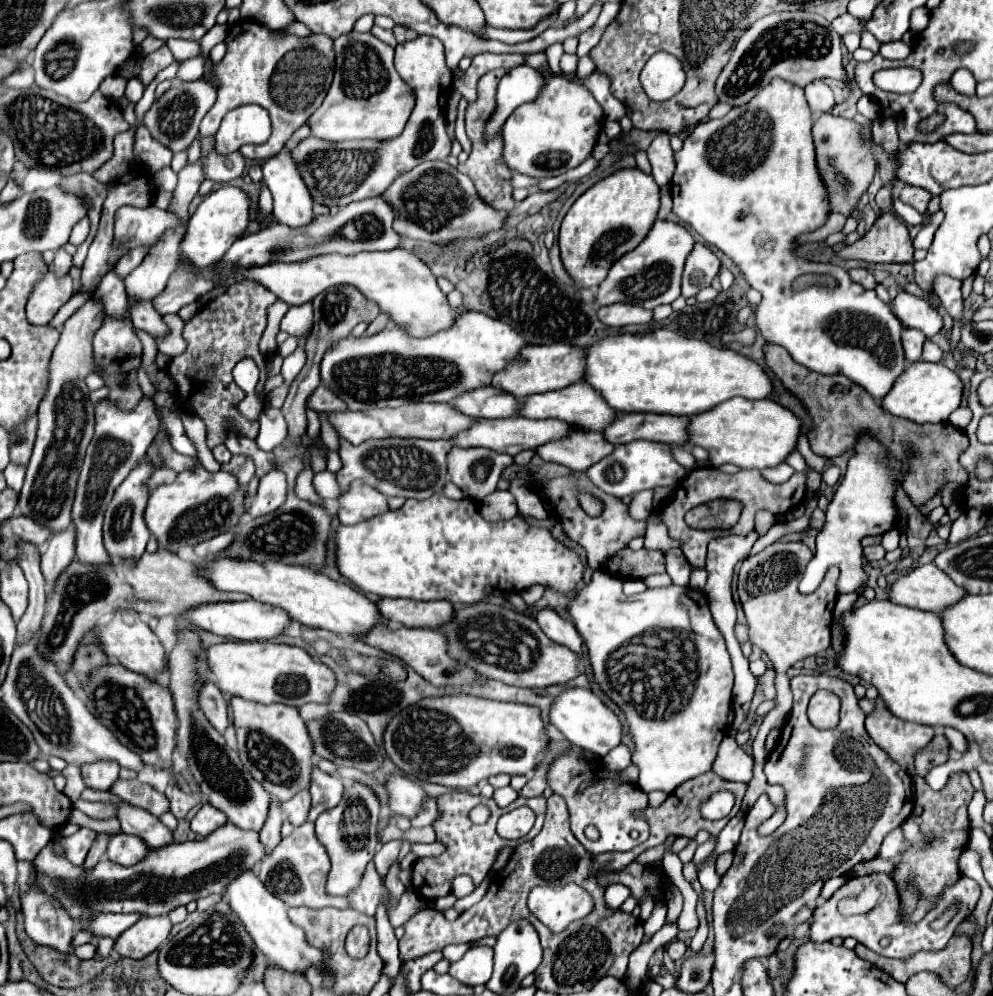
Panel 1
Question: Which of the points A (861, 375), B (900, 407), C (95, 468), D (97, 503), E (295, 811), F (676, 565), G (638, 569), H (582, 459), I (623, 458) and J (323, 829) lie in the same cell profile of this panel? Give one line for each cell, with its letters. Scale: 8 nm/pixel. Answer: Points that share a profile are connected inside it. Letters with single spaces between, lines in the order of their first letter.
A
B
C D
E
F
G
H
I
J

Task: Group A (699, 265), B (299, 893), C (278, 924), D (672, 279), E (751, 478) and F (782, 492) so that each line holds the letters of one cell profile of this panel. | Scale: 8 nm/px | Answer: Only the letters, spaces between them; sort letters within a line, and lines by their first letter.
A
B
C
D
E F

